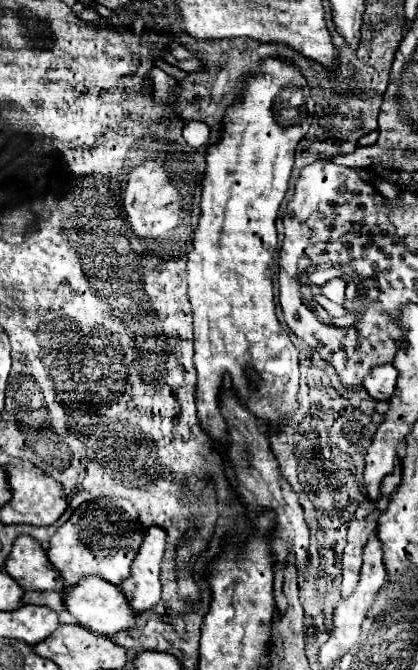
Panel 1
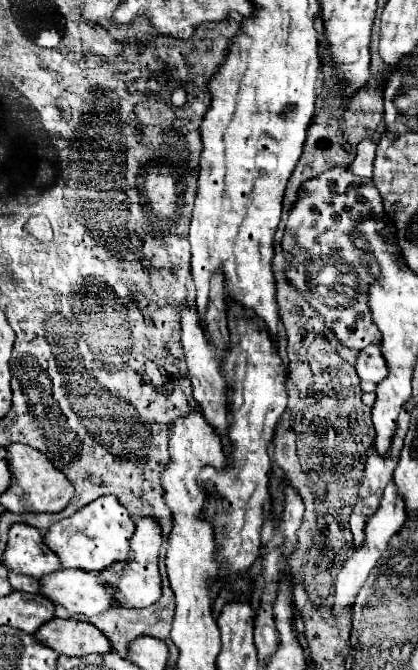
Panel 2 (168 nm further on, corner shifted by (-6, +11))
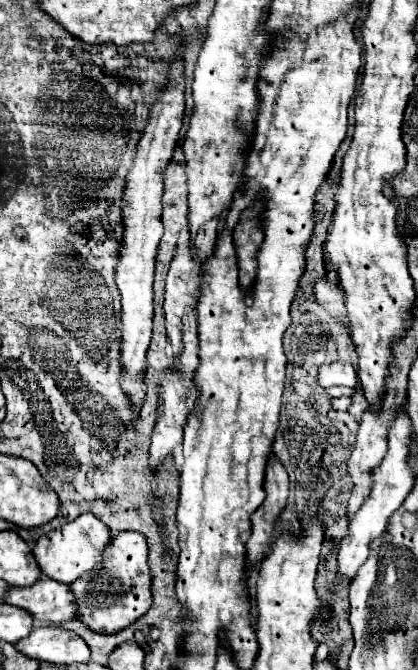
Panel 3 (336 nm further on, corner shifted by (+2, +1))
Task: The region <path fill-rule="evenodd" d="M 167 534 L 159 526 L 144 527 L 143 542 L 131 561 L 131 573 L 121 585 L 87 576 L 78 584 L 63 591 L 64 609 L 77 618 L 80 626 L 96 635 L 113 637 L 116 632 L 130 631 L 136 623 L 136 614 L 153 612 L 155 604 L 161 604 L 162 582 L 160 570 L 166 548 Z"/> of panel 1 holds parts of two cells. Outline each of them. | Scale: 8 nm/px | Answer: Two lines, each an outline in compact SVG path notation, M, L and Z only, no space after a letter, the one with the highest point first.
M144 527L143 542L131 561L131 573L118 585L136 614L153 612L153 606L161 604L160 570L166 538L163 528Z
M87 576L78 584L67 586L63 591L64 609L77 618L80 626L85 627L96 635L113 637L116 632L130 631L136 623L136 613L123 595L118 585L99 579L98 576Z

